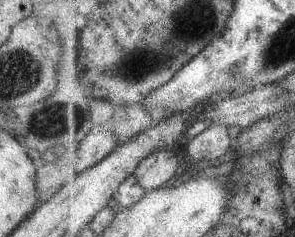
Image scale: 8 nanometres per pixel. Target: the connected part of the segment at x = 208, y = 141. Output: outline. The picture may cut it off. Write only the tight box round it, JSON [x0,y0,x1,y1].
[186,126,232,161]

